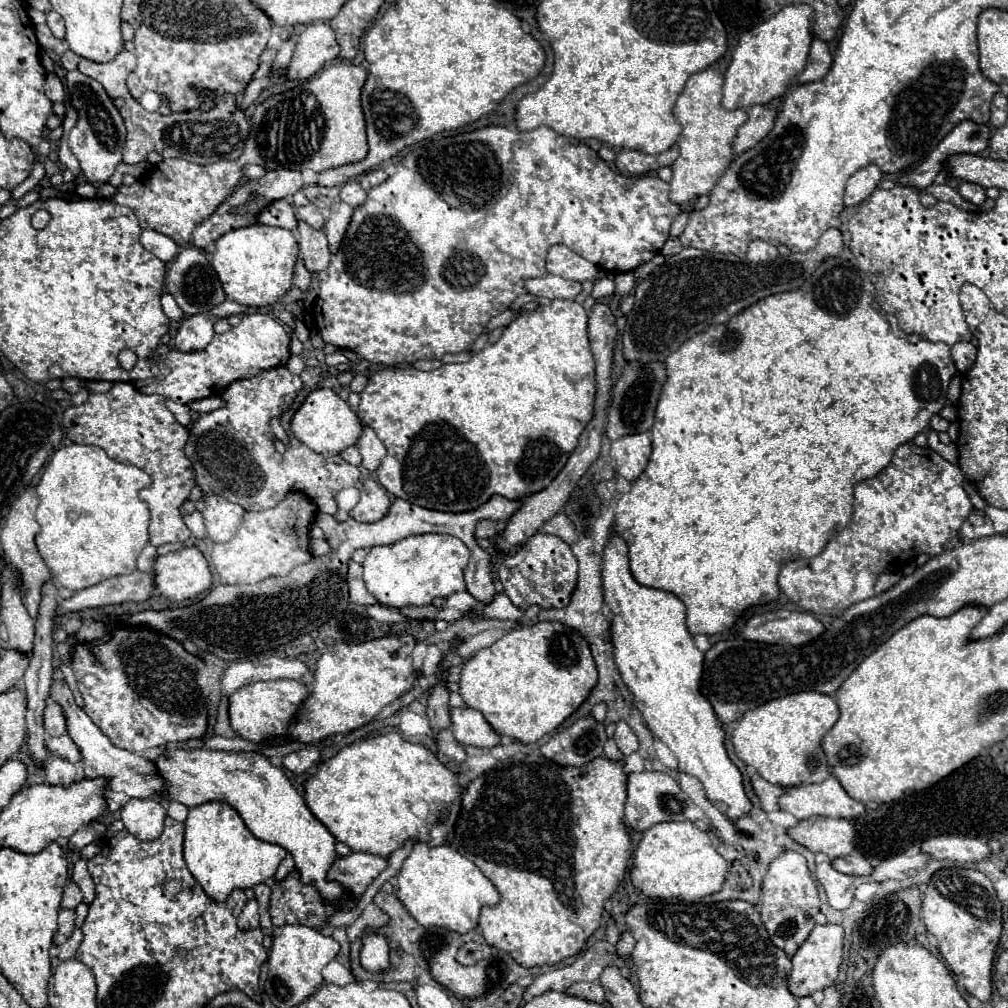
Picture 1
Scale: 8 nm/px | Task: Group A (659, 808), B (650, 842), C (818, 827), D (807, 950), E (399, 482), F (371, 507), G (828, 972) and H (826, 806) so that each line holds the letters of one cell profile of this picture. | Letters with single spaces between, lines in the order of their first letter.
A
B
C
D G
E
F
H

